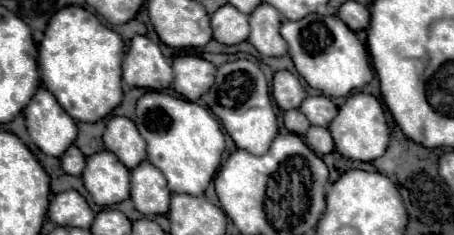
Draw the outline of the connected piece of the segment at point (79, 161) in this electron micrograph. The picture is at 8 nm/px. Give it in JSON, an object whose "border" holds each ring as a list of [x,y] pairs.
{"border":[[[70,145],[64,153],[64,157],[60,157],[60,161],[62,161],[62,169],[68,175],[82,175],[84,165],[86,165],[86,157],[82,155],[82,151],[76,145]]]}

